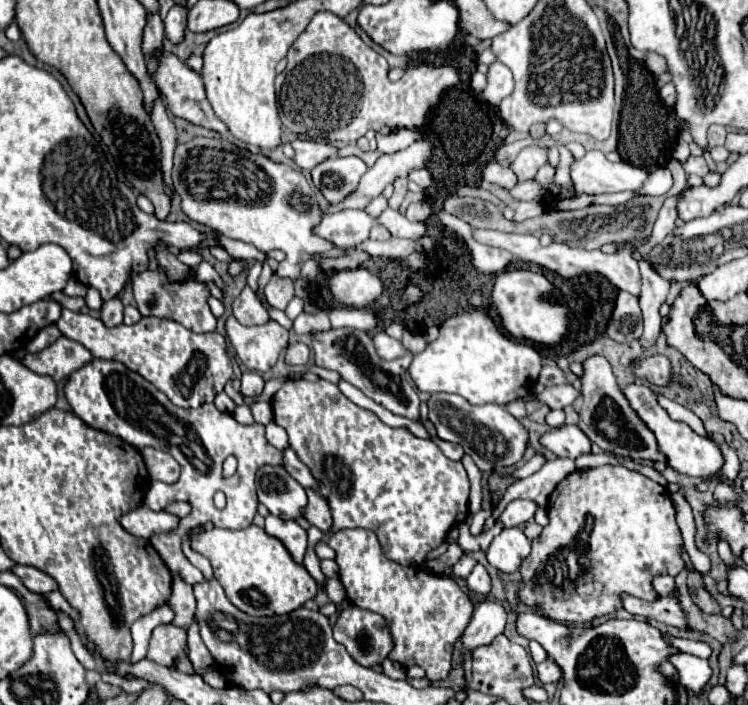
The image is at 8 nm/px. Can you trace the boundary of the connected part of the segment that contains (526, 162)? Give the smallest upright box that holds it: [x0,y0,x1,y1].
[511,147,547,183]

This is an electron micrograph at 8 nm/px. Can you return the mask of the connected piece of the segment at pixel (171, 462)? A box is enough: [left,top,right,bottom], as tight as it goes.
[141,447,181,483]

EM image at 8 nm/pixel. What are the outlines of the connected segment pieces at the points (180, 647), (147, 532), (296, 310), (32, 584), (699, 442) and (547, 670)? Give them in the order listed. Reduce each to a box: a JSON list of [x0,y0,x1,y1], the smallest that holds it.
[[147,623,195,673],[119,503,179,539],[285,297,304,320],[11,565,57,593],[623,385,723,479],[537,657,561,685]]

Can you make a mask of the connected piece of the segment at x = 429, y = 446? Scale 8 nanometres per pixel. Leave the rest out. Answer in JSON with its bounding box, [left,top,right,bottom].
[271,379,469,567]

